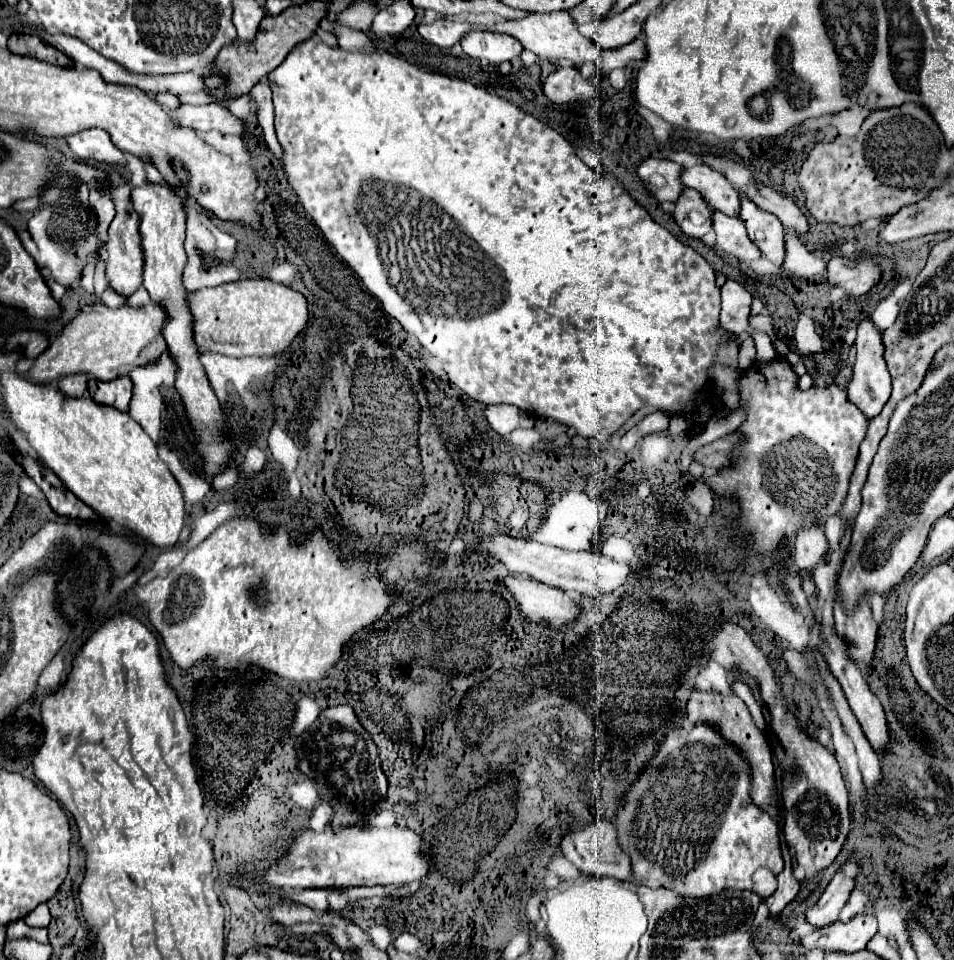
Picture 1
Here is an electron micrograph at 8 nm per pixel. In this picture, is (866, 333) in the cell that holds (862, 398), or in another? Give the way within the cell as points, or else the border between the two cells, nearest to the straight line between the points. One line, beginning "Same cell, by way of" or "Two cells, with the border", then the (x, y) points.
Same cell, by way of (860, 375), (869, 347)

